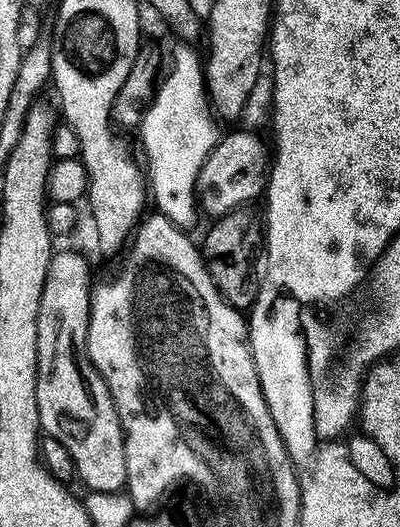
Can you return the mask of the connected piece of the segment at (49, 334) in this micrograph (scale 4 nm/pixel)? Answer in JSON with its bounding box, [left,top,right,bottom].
[35,252,127,492]

